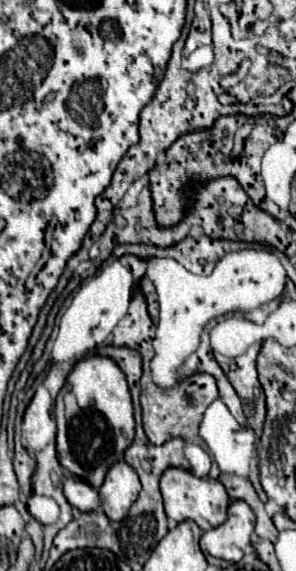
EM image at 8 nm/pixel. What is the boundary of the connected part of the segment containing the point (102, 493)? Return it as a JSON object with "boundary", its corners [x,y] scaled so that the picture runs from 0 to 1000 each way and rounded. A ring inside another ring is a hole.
{"boundary":[[[402,804],[389,814],[375,814],[348,849],[334,853],[334,870],[355,902],[375,912],[409,912],[463,874],[470,860],[476,842],[456,821],[422,804]]]}

